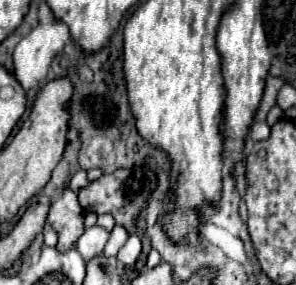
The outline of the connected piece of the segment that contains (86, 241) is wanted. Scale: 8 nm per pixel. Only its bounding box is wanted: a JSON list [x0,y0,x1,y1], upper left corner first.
[76,225,110,261]

